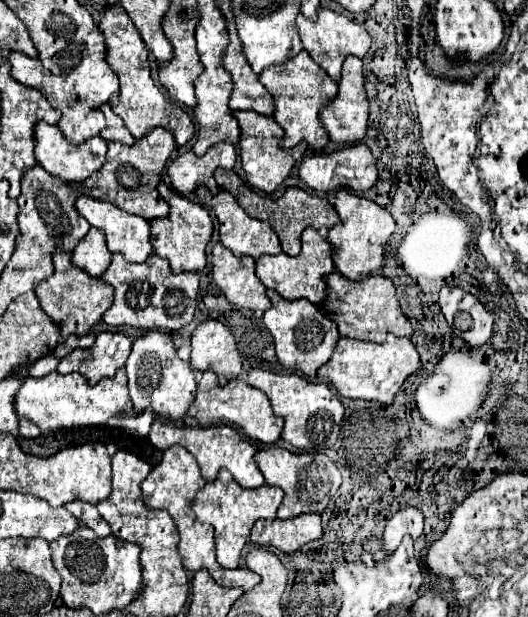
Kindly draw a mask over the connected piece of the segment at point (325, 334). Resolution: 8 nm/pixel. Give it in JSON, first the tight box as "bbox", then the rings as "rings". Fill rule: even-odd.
{"bbox":[264,289,340,377],"rings":[[[266,289],[266,295],[272,301],[272,307],[264,313],[264,325],[274,337],[278,361],[288,369],[296,369],[296,371],[302,371],[306,377],[314,377],[316,369],[330,359],[330,353],[340,337],[336,323],[330,321],[308,299],[288,301],[280,297],[274,289]]]}

